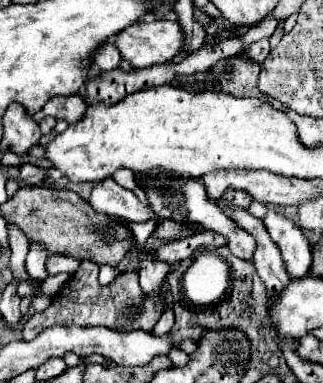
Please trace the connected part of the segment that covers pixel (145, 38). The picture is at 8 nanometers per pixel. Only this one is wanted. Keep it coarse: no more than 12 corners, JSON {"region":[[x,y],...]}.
{"region":[[169,20],[135,24],[115,44],[133,68],[165,64],[183,50]]}

